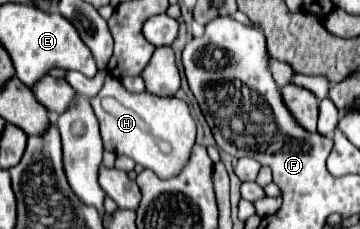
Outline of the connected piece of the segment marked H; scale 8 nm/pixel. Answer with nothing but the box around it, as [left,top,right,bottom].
[91,76,197,178]

